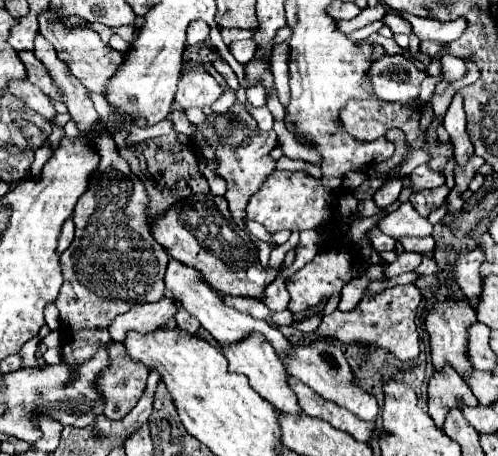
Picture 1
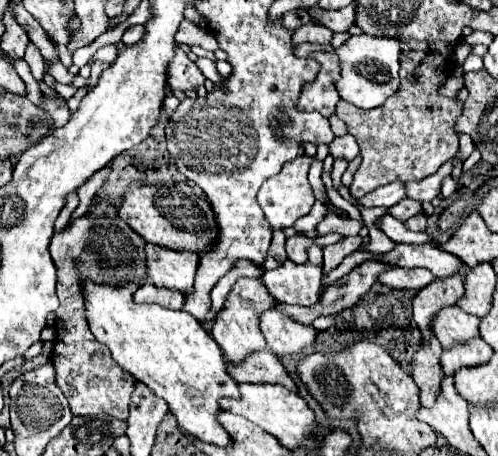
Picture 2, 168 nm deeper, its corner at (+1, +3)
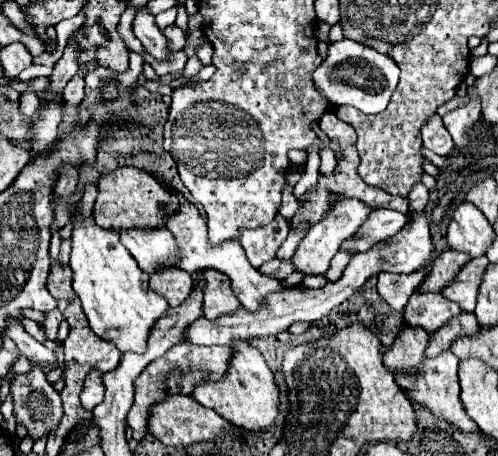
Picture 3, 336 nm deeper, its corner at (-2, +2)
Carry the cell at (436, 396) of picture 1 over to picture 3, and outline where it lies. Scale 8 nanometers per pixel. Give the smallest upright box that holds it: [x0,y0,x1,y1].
[383,325,429,371]

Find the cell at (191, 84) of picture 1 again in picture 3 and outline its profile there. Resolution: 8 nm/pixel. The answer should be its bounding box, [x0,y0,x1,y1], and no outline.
[133,7,171,59]

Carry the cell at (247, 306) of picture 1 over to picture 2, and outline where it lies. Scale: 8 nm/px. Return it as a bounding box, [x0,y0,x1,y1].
[278,262,396,324]

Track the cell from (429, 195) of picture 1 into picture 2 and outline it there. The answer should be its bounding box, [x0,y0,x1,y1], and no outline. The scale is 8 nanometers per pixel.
[390,198,422,220]

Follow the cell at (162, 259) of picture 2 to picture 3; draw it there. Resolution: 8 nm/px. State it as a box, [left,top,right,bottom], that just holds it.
[121,225,179,275]

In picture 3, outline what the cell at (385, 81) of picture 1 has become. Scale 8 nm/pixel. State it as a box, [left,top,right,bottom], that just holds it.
[311,39,399,115]

